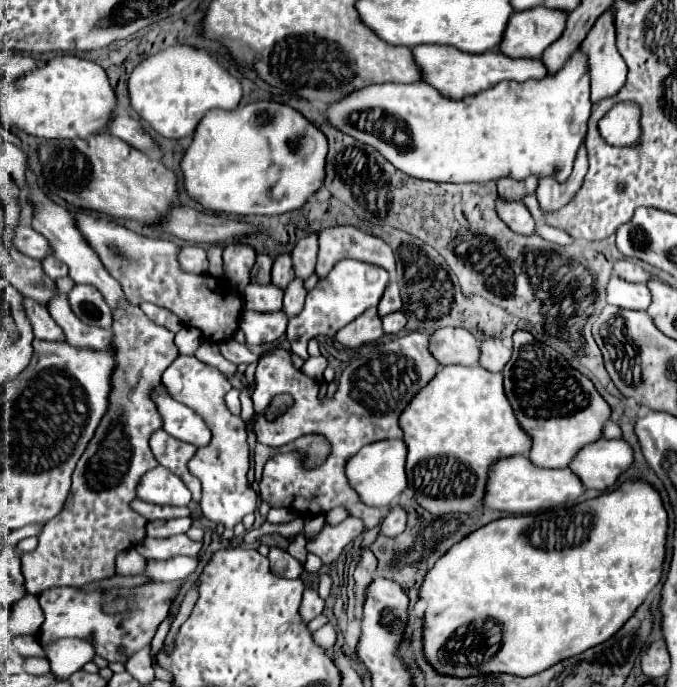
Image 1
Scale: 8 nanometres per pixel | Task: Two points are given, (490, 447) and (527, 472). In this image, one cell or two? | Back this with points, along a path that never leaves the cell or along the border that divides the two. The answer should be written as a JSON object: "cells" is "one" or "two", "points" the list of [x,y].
{"cells":"two","points":[[484,508],[483,501],[487,494],[487,485],[490,482],[490,470],[494,468],[494,466],[504,458],[511,458],[519,455],[528,456]]}

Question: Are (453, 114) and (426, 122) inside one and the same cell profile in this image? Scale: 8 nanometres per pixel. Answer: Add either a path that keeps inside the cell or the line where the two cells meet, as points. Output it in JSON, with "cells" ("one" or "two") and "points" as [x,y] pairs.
{"cells":"one","points":[[431,122]]}

